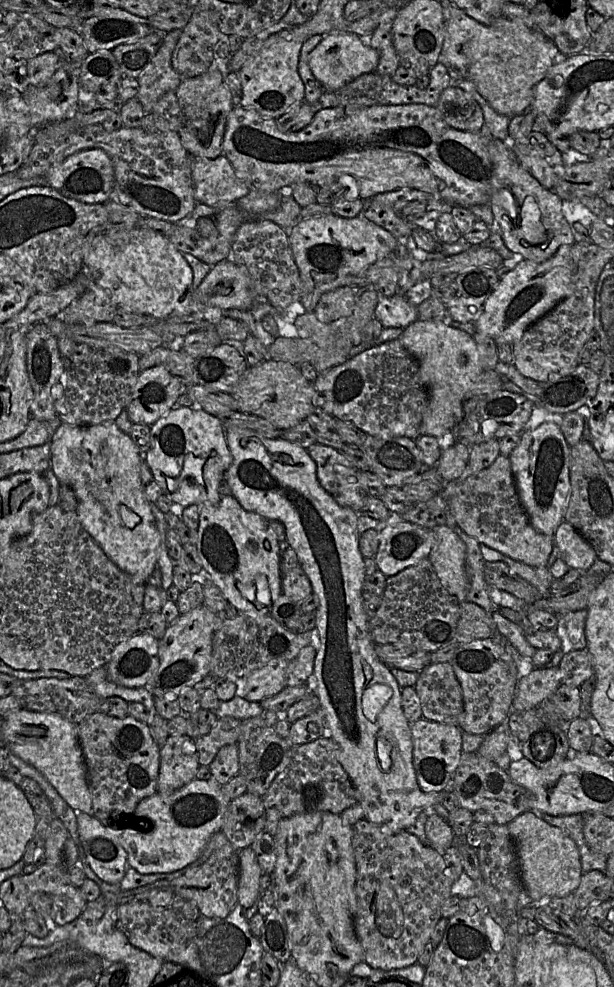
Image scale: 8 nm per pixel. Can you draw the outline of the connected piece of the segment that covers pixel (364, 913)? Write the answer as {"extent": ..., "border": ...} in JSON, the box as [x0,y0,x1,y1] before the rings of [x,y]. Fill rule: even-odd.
{"extent":[353,819,453,970],"border":[[[362,819],[353,826],[353,849],[356,860],[357,908],[353,925],[361,943],[364,962],[380,970],[400,969],[415,964],[438,921],[442,909],[451,896],[453,881],[443,854],[424,845],[417,836],[400,831],[386,833],[375,823]]]}

